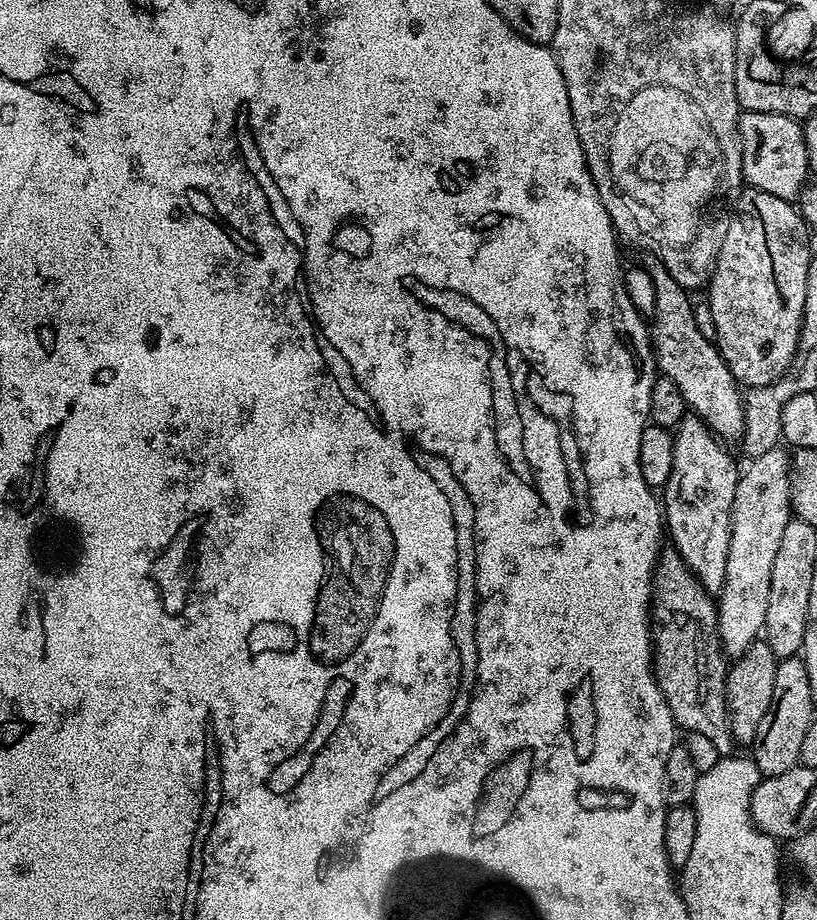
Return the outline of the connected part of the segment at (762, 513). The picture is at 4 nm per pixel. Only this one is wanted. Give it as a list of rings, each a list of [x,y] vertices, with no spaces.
[[[777,446],[766,450],[766,454],[758,454],[747,461],[748,469],[745,467],[740,473],[740,481],[734,490],[734,506],[732,507],[732,529],[730,530],[730,546],[726,554],[726,578],[724,585],[718,593],[718,603],[716,606],[716,629],[720,635],[720,644],[724,647],[724,655],[728,658],[741,656],[746,649],[763,633],[766,622],[766,602],[770,599],[770,569],[774,567],[774,557],[778,554],[778,545],[782,543],[782,533],[786,530],[786,522],[793,515],[792,503],[790,502],[790,478],[788,470],[790,467],[790,456],[783,447]]]

